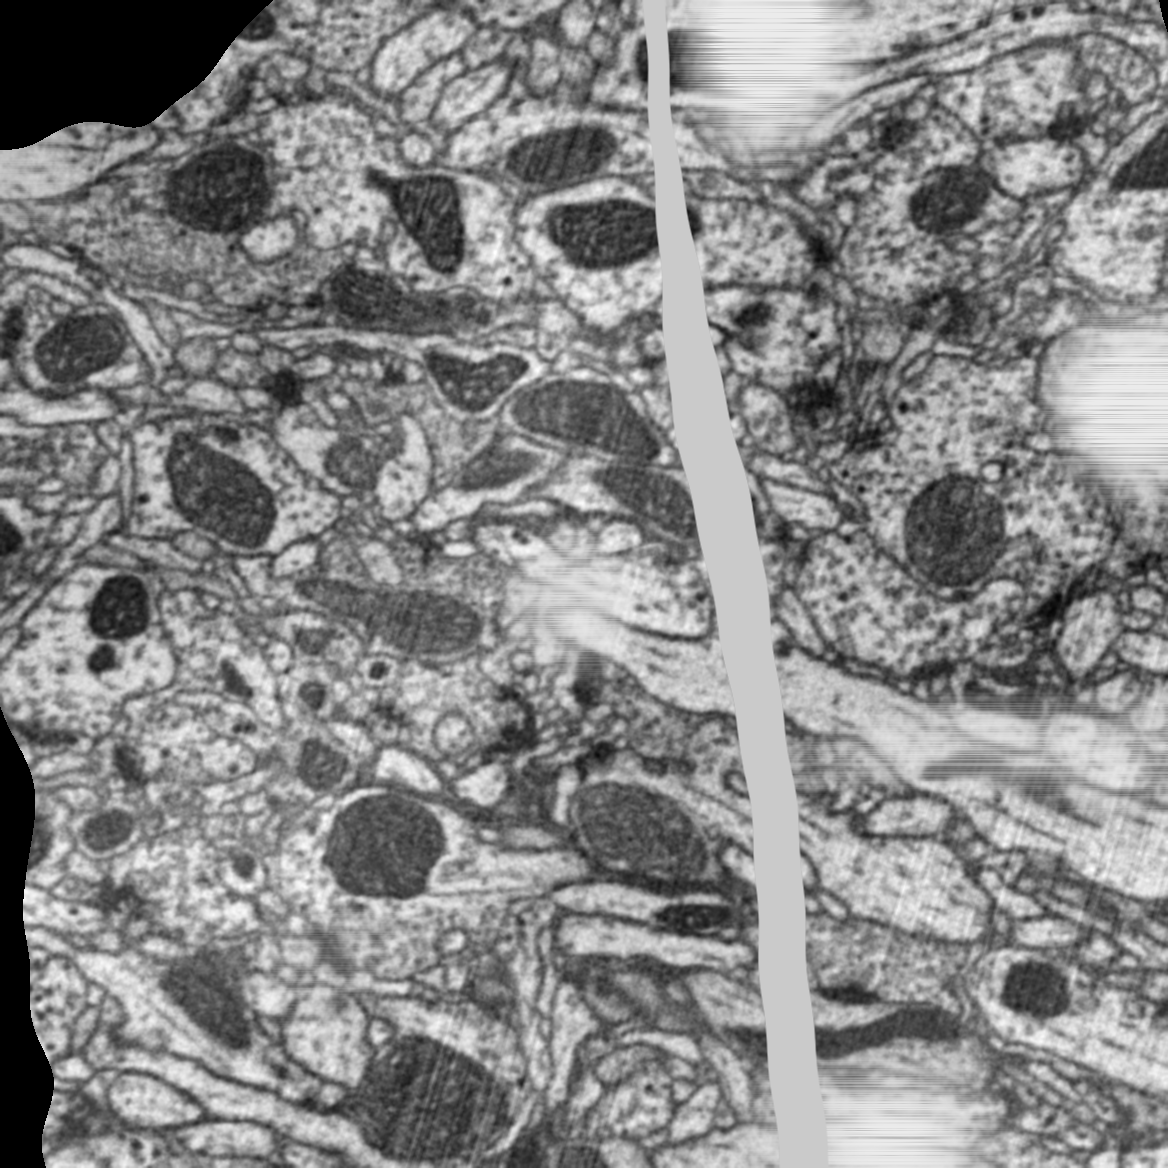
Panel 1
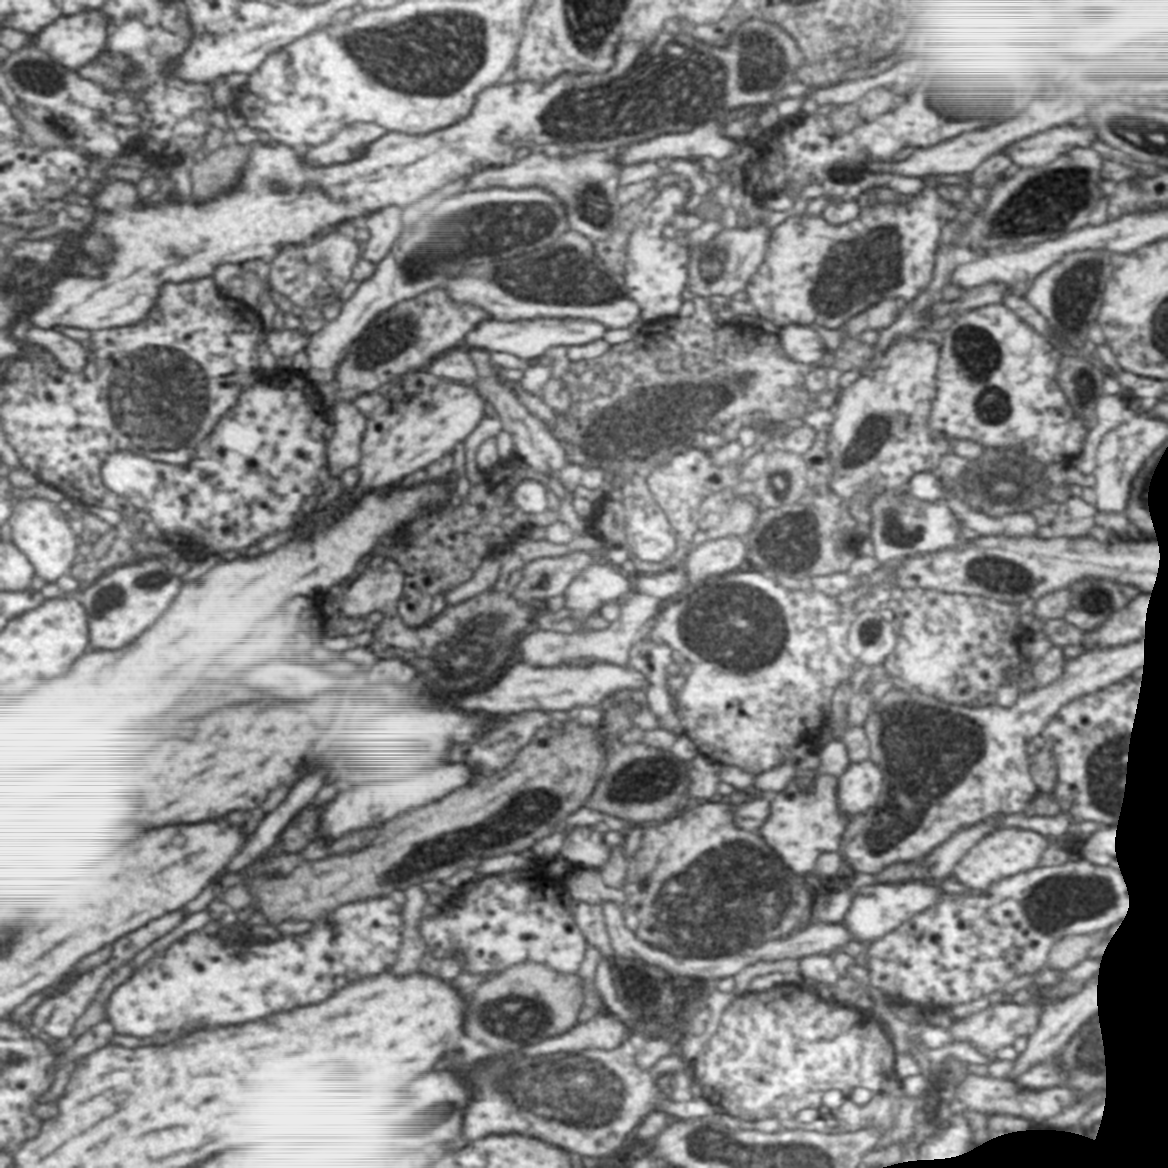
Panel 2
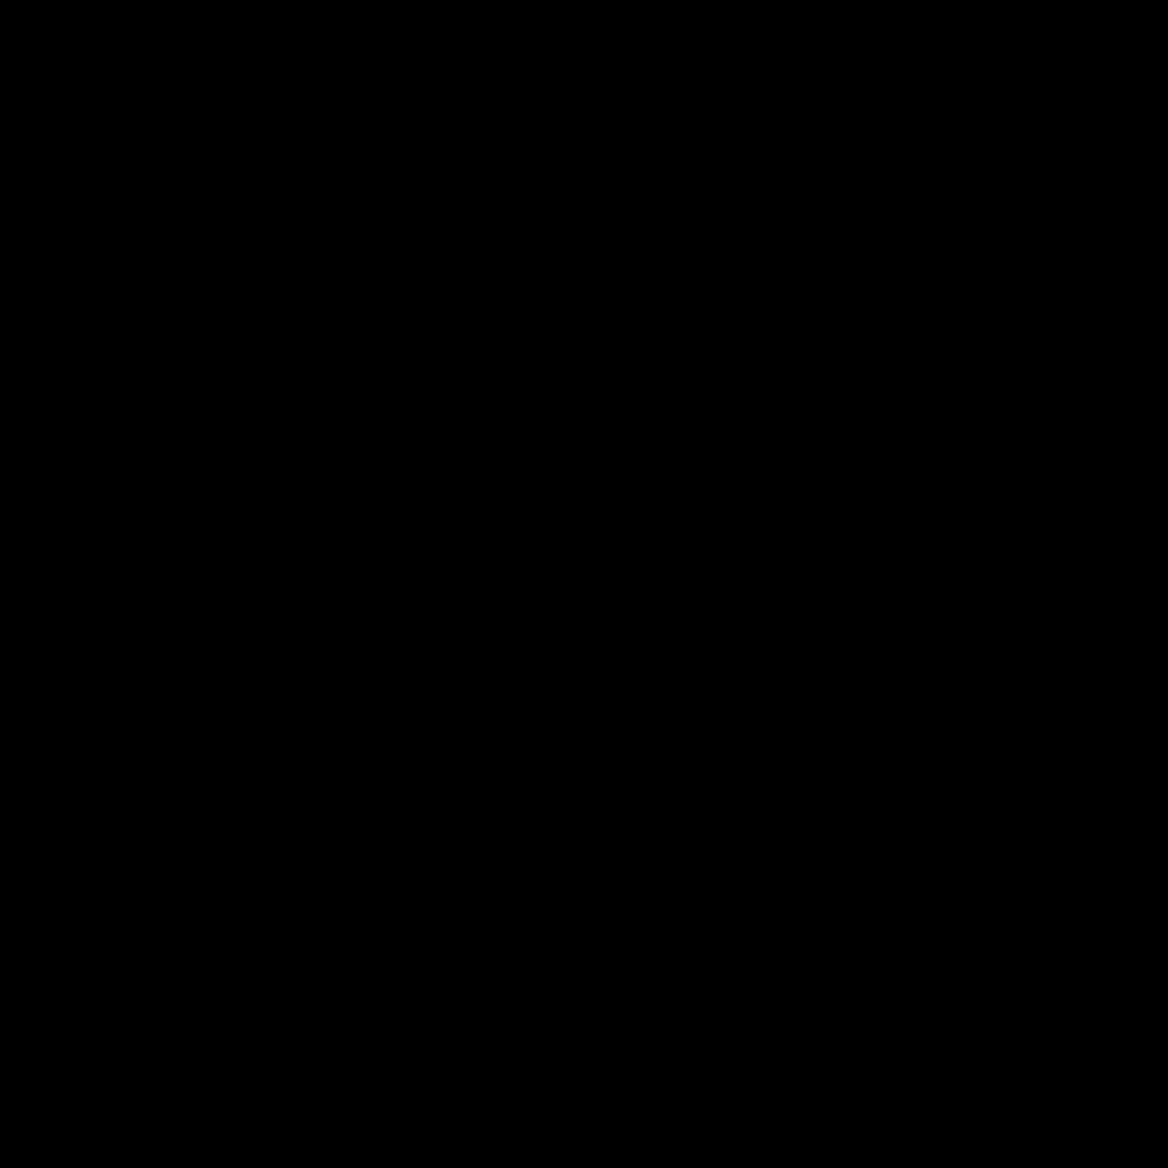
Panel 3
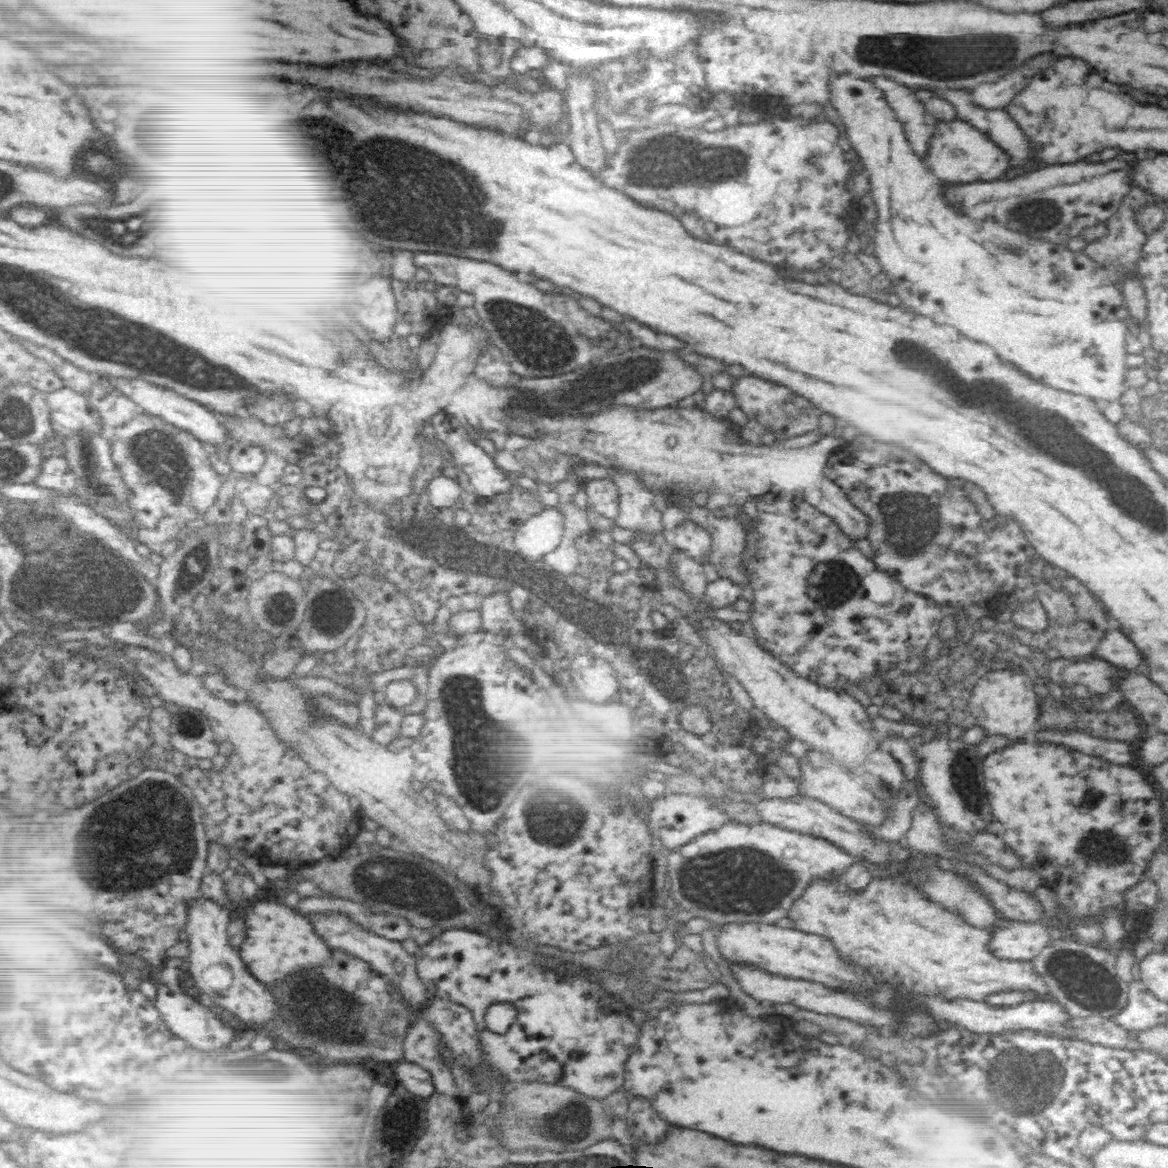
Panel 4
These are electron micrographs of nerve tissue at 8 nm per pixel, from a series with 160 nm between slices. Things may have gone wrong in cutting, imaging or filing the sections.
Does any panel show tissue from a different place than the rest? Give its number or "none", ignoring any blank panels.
none

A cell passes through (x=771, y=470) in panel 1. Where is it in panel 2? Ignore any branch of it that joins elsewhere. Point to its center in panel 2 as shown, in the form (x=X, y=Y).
(x=285, y=345)

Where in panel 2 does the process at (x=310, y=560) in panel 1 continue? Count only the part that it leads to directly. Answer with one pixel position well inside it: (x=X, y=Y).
(x=805, y=345)

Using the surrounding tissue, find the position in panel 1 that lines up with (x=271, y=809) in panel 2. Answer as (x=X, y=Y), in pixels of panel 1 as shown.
(x=905, y=947)

